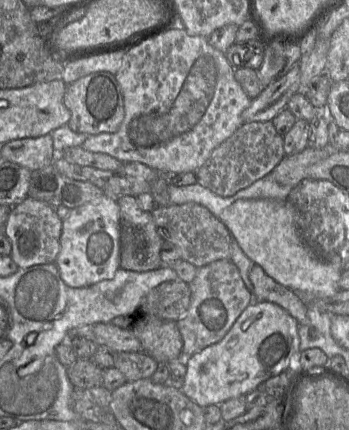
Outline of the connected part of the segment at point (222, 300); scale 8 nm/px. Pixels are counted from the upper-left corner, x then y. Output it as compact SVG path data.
M230 259L217 260L198 267L194 279L188 285L191 291L190 306L186 314L176 322L183 340L181 359L185 361L222 340L241 313L251 304L251 294L245 287L238 268Z

